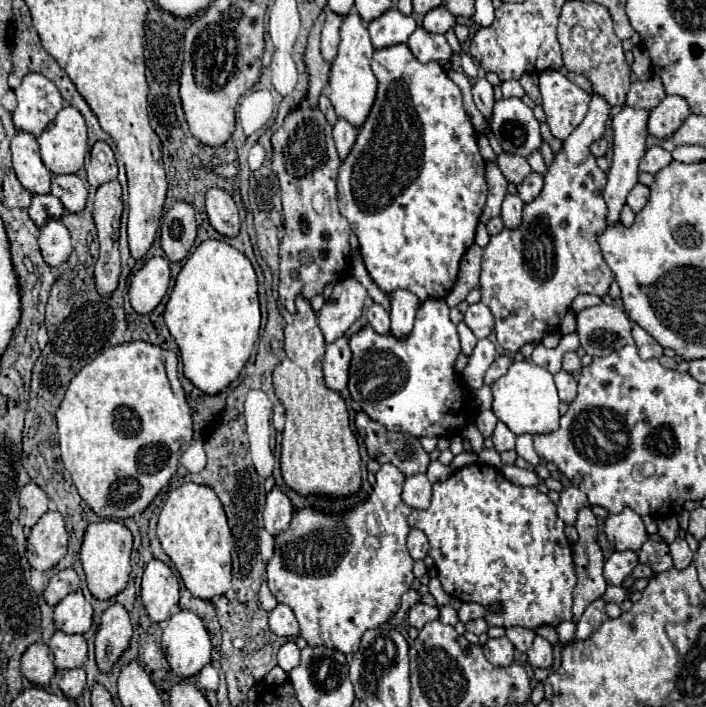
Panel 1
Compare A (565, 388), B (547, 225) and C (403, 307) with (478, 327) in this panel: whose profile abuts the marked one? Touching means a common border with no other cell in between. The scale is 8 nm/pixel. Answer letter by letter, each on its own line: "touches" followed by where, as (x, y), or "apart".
A: apart
B: touches (491, 313)
C: apart

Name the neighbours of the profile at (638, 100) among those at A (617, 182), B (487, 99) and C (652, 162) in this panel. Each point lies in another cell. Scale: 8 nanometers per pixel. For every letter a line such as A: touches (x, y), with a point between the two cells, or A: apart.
A: touches (637, 107)
B: apart
C: apart

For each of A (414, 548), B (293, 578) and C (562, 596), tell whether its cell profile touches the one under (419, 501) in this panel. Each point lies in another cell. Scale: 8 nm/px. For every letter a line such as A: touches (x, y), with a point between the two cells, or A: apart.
A: apart
B: touches (401, 496)
C: touches (430, 501)

